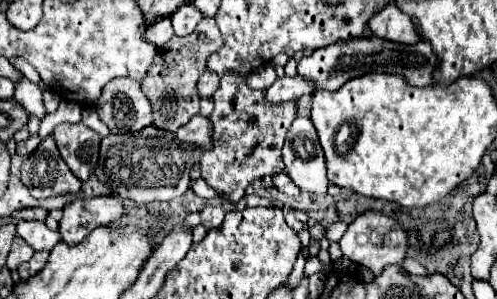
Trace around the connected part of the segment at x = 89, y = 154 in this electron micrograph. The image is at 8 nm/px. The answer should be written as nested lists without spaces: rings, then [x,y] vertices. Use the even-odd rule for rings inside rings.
[[[61,123],[55,127],[53,137],[57,141],[59,153],[63,155],[63,161],[67,167],[71,167],[71,173],[85,181],[99,159],[101,137],[83,123]]]

